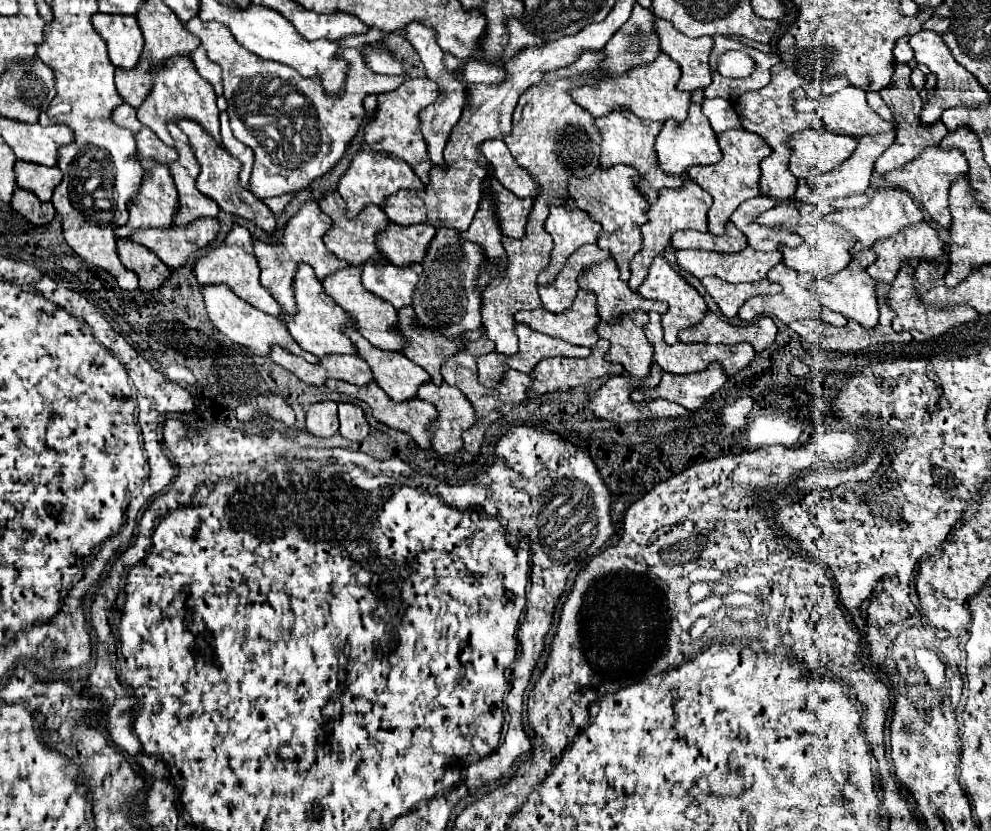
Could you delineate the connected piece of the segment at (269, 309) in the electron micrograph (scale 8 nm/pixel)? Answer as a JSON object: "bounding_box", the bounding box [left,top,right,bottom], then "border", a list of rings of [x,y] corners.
{"bounding_box":[193,225,281,317],"border":[[[233,225],[231,231],[227,233],[227,237],[223,239],[223,243],[219,247],[207,251],[203,257],[199,257],[195,261],[193,269],[195,269],[197,281],[201,281],[201,283],[217,283],[217,281],[225,283],[233,289],[233,293],[237,293],[237,297],[241,297],[249,305],[253,305],[269,315],[275,315],[275,317],[281,313],[281,307],[277,305],[277,301],[259,283],[259,265],[255,261],[253,249],[251,249],[251,233],[245,227]]]}

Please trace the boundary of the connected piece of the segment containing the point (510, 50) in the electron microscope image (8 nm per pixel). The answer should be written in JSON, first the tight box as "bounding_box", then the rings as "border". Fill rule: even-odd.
{"bounding_box":[501,17,545,61],"border":[[[513,17],[507,19],[507,29],[509,29],[509,43],[505,45],[505,53],[503,53],[501,61],[513,59],[527,45],[543,45],[545,43],[541,37],[537,37],[537,35],[529,33],[527,29],[523,29],[519,19],[513,19]]]}

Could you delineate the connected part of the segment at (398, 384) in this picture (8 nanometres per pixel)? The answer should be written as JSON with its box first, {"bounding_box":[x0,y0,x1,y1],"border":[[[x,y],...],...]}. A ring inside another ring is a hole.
{"bounding_box":[345,327,431,401],"border":[[[345,327],[345,335],[353,341],[359,357],[373,371],[377,385],[385,393],[389,393],[389,397],[393,401],[413,399],[417,395],[419,385],[427,383],[431,379],[429,373],[425,373],[425,369],[421,369],[419,365],[409,361],[403,353],[377,349],[361,333],[357,333],[357,329]]]}

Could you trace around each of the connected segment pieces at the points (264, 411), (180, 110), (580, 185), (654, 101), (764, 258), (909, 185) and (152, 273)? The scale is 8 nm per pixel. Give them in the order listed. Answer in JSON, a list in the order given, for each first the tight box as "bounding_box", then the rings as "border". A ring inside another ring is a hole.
[{"bounding_box":[235,393,295,427],"border":[[[265,393],[265,395],[257,395],[253,397],[249,403],[243,403],[235,409],[237,419],[239,421],[249,421],[257,415],[269,415],[277,421],[283,421],[287,427],[293,427],[295,423],[295,413],[293,409],[285,403],[283,397],[277,397],[273,393]]]},{"bounding_box":[137,55,221,147],"border":[[[173,55],[173,57],[165,59],[161,63],[161,67],[155,71],[153,87],[151,87],[147,99],[137,109],[137,117],[145,127],[149,127],[169,147],[173,147],[173,139],[167,131],[167,123],[169,121],[177,123],[183,117],[201,123],[205,127],[205,131],[215,141],[221,141],[221,135],[219,135],[219,109],[217,109],[215,99],[217,99],[217,95],[213,91],[213,85],[199,77],[191,55]]]},{"bounding_box":[567,165,649,281],"border":[[[613,165],[609,169],[599,167],[589,177],[571,175],[569,183],[567,183],[571,205],[579,207],[593,221],[601,223],[597,247],[607,249],[613,255],[623,281],[629,281],[629,275],[631,275],[629,261],[641,249],[641,225],[647,221],[645,213],[647,213],[649,203],[645,201],[643,193],[639,193],[639,189],[637,189],[639,179],[641,179],[641,175],[633,167]]]},{"bounding_box":[569,51,691,121],"border":[[[661,51],[657,55],[657,59],[649,65],[645,65],[645,67],[635,67],[629,73],[615,77],[615,79],[601,75],[595,83],[571,89],[569,93],[593,117],[601,117],[601,115],[611,113],[613,109],[623,107],[623,109],[633,111],[637,117],[643,117],[643,119],[649,119],[649,121],[667,121],[669,117],[683,121],[687,117],[691,93],[677,91],[677,87],[675,87],[677,75],[681,75],[679,65],[671,57],[667,57],[667,53]]]},{"bounding_box":[675,247,783,283],"border":[[[745,247],[741,253],[709,253],[709,251],[701,251],[701,249],[679,249],[675,251],[677,263],[693,273],[697,279],[703,279],[707,275],[717,275],[723,281],[731,281],[731,283],[747,283],[747,281],[759,281],[765,279],[767,271],[777,265],[783,257],[781,251],[755,251],[753,247]]]},{"bounding_box":[885,145,967,227],"border":[[[933,145],[925,151],[921,151],[919,157],[909,161],[909,165],[903,165],[901,169],[891,169],[885,179],[897,187],[907,191],[915,201],[923,203],[925,211],[943,227],[951,225],[951,213],[949,213],[949,187],[953,179],[967,171],[967,159],[959,149],[941,149],[941,145]]]},{"bounding_box":[117,239,169,291],"border":[[[117,239],[117,255],[121,257],[121,263],[127,269],[137,273],[139,287],[143,291],[159,289],[169,275],[169,269],[153,251],[145,249],[143,245],[133,243],[131,239],[125,239],[125,241]]]}]

